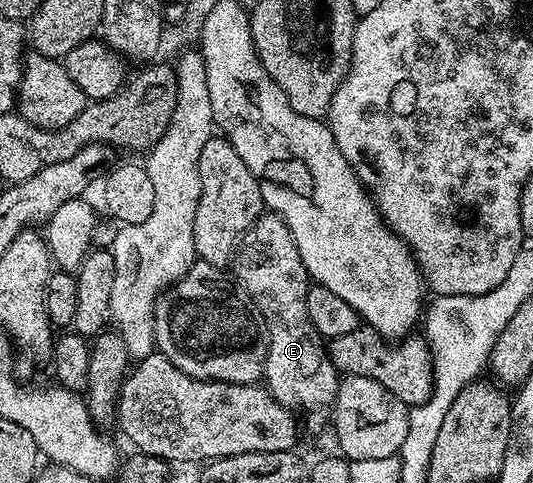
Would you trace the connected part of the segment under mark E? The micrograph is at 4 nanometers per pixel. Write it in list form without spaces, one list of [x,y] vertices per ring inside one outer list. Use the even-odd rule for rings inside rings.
[[[263,212],[238,240],[232,258],[232,273],[246,296],[254,302],[266,330],[264,387],[276,403],[306,416],[306,425],[318,433],[327,428],[338,394],[340,374],[330,362],[323,337],[308,319],[306,268],[296,251],[292,231],[276,213]]]

